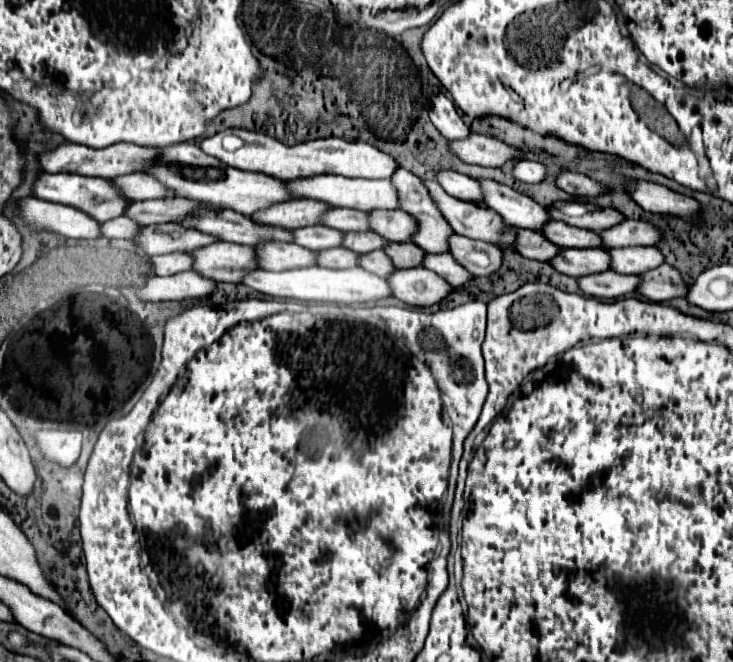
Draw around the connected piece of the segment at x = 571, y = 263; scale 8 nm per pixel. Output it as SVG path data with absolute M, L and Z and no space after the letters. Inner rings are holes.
M600 247L562 249L554 259L550 259L550 265L568 277L602 273L608 269L608 251Z

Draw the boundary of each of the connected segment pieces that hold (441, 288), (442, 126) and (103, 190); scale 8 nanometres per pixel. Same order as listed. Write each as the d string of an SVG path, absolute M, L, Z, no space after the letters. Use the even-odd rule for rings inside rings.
M424 267L396 269L386 277L386 283L396 299L414 307L434 305L452 291L440 275Z
M436 93L432 95L432 107L430 107L430 121L436 125L436 129L448 139L464 139L470 135L470 129L464 125L460 115L456 113L454 103L444 95Z
M40 173L38 179L32 185L32 197L44 199L44 201L52 201L52 203L62 203L62 205L70 205L74 209L84 211L86 215L90 215L92 219L96 219L98 223L104 223L112 217L120 217L128 205L128 201L124 197L120 197L114 189L114 185L108 179L100 179L100 177L80 177L80 175L72 175L72 173Z

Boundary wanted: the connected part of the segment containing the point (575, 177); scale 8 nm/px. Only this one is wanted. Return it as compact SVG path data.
M562 171L556 177L556 185L576 197L594 197L598 193L602 193L602 185L592 181L590 177L582 175L582 173L572 173L572 171Z

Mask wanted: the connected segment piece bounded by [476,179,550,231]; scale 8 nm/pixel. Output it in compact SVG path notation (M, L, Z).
M476 179L476 181L480 183L480 191L486 207L496 211L508 225L540 231L542 223L550 221L542 205L514 191L512 187L502 185L494 179Z

